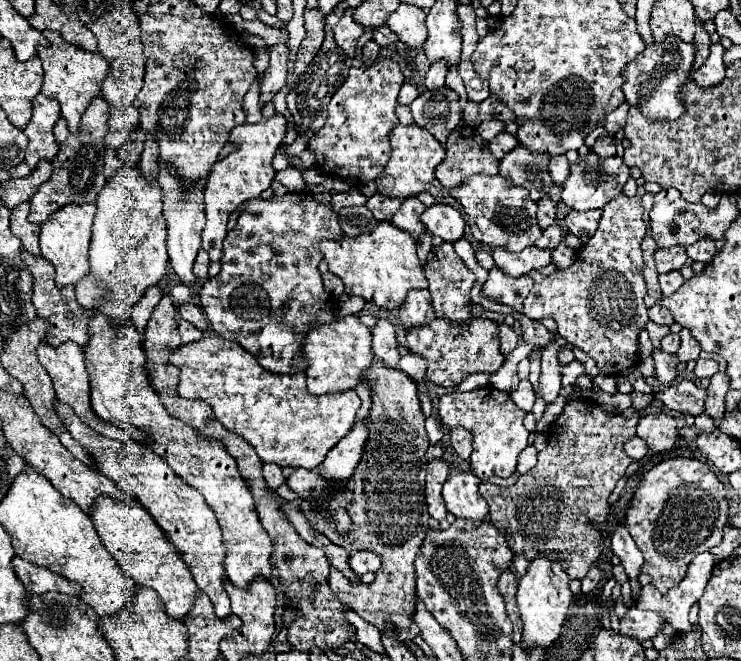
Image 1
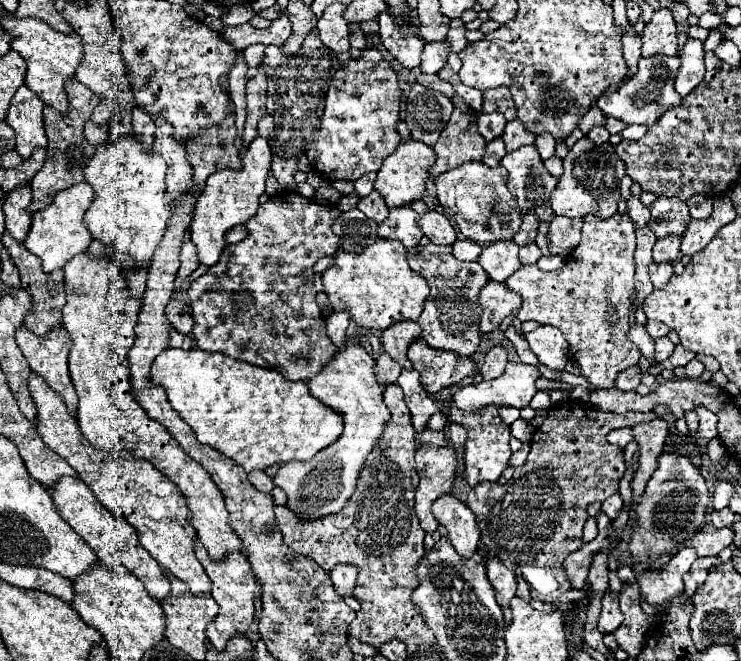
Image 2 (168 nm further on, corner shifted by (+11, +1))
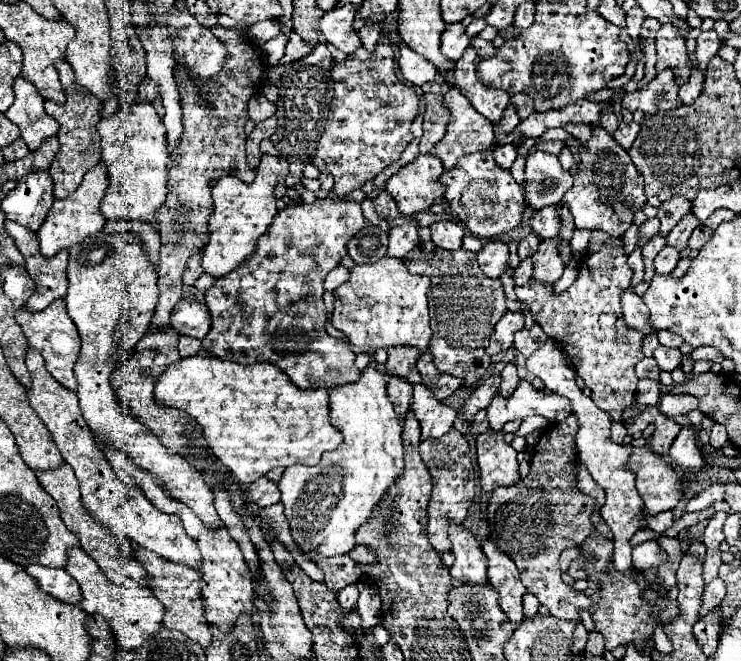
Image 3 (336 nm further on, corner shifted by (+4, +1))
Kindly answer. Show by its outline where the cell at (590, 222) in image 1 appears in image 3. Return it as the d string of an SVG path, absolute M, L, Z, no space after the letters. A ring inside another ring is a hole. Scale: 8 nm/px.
M552 238L552 240L544 240L538 248L538 252L532 256L532 262L534 262L534 270L532 270L532 278L540 284L552 284L556 282L562 272L564 272L564 264L562 264L562 258L558 256L558 240Z

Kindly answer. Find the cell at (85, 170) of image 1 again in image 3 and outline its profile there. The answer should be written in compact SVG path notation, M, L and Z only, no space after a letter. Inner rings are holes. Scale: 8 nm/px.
M60 60L60 62L56 62L56 68L58 68L62 90L66 92L66 102L54 104L52 100L46 100L44 106L46 106L46 114L52 116L60 124L60 130L58 130L60 150L50 166L50 176L54 180L54 196L66 198L80 186L84 174L100 162L100 138L96 132L96 122L100 120L102 100L98 96L94 96L92 92L88 92L86 88L82 88L80 84L76 84L74 70L68 62Z

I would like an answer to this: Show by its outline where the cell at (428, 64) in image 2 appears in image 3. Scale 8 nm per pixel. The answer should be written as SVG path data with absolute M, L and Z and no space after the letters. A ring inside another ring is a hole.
M458 22L458 24L448 24L444 34L442 34L442 54L448 56L450 60L460 60L460 56L464 54L464 50L470 44L470 36L466 34L466 28Z

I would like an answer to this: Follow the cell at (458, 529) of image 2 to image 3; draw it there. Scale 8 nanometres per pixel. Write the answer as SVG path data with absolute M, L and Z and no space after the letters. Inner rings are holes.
M456 524L450 526L450 542L452 542L452 552L456 556L456 562L450 568L452 578L470 586L488 584L486 578L488 558L484 556L480 542L468 530L464 530L464 526Z

